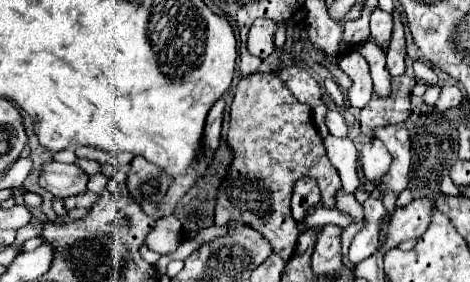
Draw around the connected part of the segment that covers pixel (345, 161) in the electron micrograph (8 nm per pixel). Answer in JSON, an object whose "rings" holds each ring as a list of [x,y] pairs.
{"rings":[[[331,135],[325,137],[325,149],[333,167],[339,171],[342,187],[345,192],[354,193],[359,187],[357,175],[357,149],[349,139],[335,139]]]}

